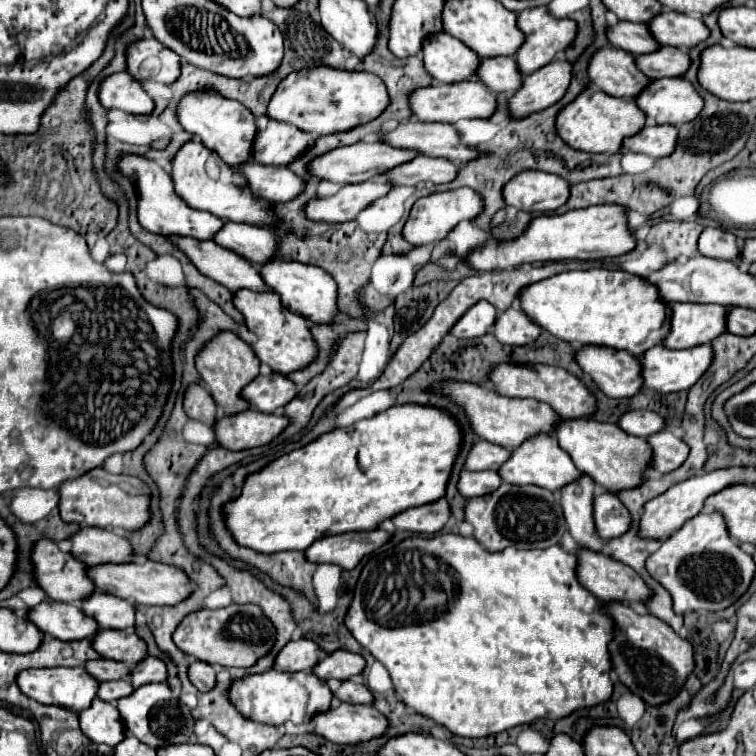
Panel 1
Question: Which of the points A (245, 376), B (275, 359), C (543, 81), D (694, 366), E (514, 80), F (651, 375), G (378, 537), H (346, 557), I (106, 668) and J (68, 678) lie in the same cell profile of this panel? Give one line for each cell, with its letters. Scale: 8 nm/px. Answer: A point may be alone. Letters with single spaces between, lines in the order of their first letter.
A
B
C
D F
E
G H
I
J

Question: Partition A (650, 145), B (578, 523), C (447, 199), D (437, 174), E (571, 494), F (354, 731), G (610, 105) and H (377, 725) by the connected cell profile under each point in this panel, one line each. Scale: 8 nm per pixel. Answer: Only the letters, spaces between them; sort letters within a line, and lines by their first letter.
A
B E
C
D
F H
G

